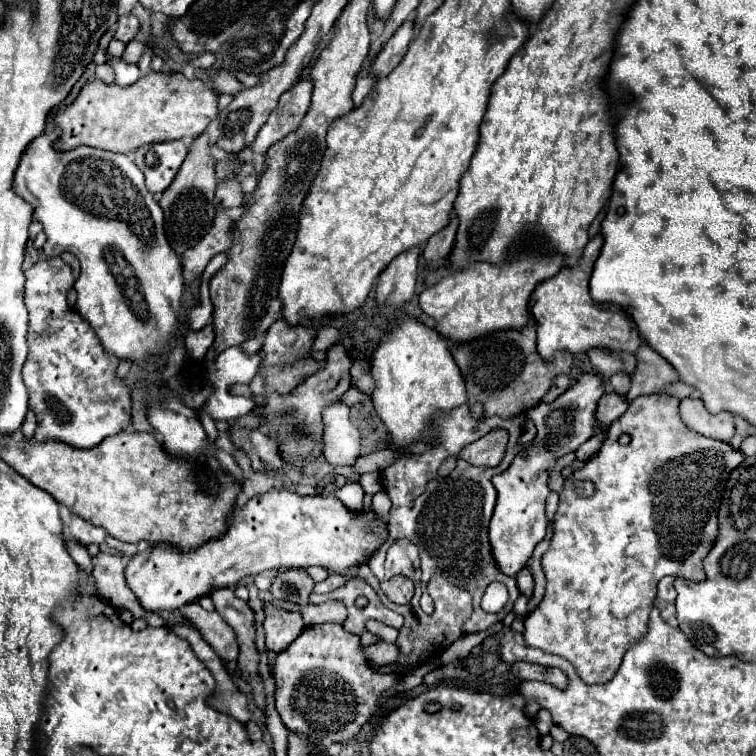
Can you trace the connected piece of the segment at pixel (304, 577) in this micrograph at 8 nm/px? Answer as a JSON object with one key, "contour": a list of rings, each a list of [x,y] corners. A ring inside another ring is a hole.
{"contour":[[[285,568],[273,578],[271,594],[277,600],[285,600],[291,604],[307,604],[313,586],[315,584],[311,576],[303,568]]]}

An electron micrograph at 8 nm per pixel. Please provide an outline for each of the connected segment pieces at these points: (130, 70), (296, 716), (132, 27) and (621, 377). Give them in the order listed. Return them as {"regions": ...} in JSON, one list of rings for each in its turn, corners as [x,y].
{"regions":[[[[113,58],[111,66],[115,70],[115,84],[119,86],[131,86],[141,78],[141,70],[137,68],[137,64],[127,64],[121,58]]],[[[319,624],[307,626],[303,634],[281,654],[277,654],[277,664],[271,670],[275,676],[275,706],[283,724],[301,736],[311,736],[323,744],[331,742],[349,742],[361,726],[379,710],[379,696],[383,690],[395,686],[401,678],[397,674],[379,674],[367,666],[367,660],[361,652],[359,638],[347,632],[339,624]]],[[[119,16],[119,22],[117,22],[117,32],[115,32],[115,38],[123,44],[129,44],[131,40],[135,40],[139,32],[139,20],[135,16]]],[[[617,372],[617,376],[611,376],[609,384],[619,394],[627,394],[629,392],[629,376],[625,376],[625,372]]]]}

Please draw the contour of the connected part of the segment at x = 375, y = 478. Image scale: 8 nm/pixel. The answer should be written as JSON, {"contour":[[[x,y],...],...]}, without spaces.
{"contour":[[[363,474],[359,478],[359,484],[365,488],[367,494],[375,494],[375,492],[379,492],[383,488],[381,480],[379,480],[379,474]]]}

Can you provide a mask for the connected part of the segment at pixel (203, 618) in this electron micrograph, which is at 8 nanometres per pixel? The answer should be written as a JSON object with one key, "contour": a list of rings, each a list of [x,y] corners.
{"contour":[[[191,602],[185,608],[179,610],[185,620],[189,620],[199,634],[203,636],[205,642],[219,654],[221,660],[229,662],[235,660],[239,654],[239,644],[233,628],[217,614],[217,612],[207,612],[199,606],[199,602]]]}

